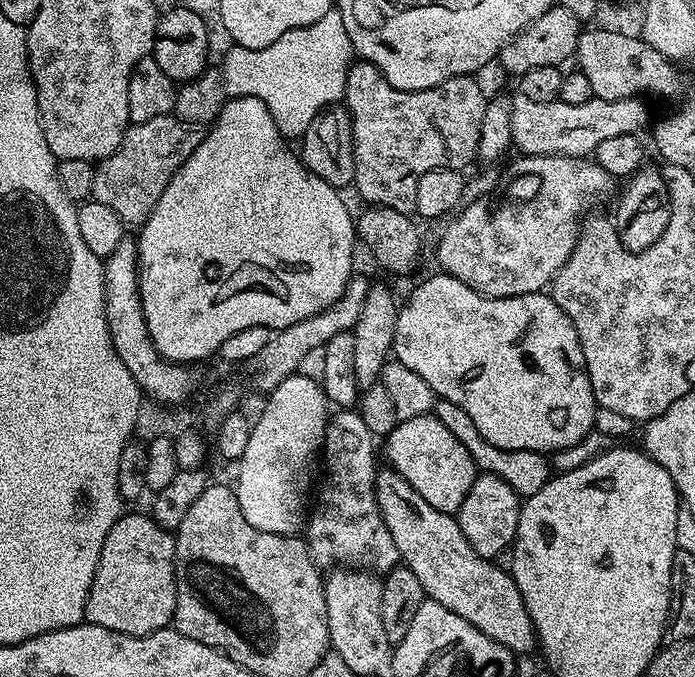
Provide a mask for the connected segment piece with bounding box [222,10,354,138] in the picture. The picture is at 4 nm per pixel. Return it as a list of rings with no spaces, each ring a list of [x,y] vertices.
[[[335,10],[318,18],[318,22],[310,22],[310,26],[302,26],[282,34],[278,42],[270,42],[270,46],[265,48],[250,50],[232,46],[229,49],[224,56],[224,68],[222,67],[225,93],[229,97],[249,96],[266,102],[278,130],[286,138],[303,137],[310,122],[314,122],[323,108],[331,108],[343,101],[346,78],[354,62],[350,34],[346,34],[346,22],[342,22],[342,14]]]

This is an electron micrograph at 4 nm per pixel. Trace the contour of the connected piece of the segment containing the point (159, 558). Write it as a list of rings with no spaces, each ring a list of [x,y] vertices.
[[[140,512],[122,514],[110,526],[106,542],[102,542],[102,554],[94,570],[94,582],[86,598],[84,619],[94,626],[102,626],[111,632],[127,636],[151,636],[169,627],[176,615],[176,537],[167,528],[160,527],[151,515]]]

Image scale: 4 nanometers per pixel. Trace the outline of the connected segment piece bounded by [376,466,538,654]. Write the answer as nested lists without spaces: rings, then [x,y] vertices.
[[[384,466],[376,474],[376,501],[378,510],[386,522],[386,530],[390,530],[390,538],[394,538],[394,546],[398,546],[398,554],[402,561],[403,567],[414,570],[418,577],[418,582],[422,582],[422,590],[425,597],[442,606],[446,610],[454,610],[454,614],[466,618],[470,626],[478,626],[486,638],[494,638],[502,646],[506,646],[513,654],[520,652],[536,652],[538,641],[536,638],[536,627],[532,624],[526,606],[522,602],[522,594],[518,586],[512,581],[511,575],[505,569],[500,568],[489,557],[480,556],[466,542],[466,534],[462,534],[460,521],[451,512],[439,512],[402,478],[391,466]]]

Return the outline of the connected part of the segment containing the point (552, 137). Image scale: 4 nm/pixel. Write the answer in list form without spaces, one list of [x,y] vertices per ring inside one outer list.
[[[516,94],[510,100],[510,130],[513,145],[525,156],[587,156],[595,153],[598,142],[605,138],[615,138],[618,134],[639,133],[640,128],[647,129],[648,108],[643,99],[630,100],[597,100],[595,98],[581,102],[578,106],[570,106],[570,102],[555,100],[554,102],[530,102],[530,98]]]

